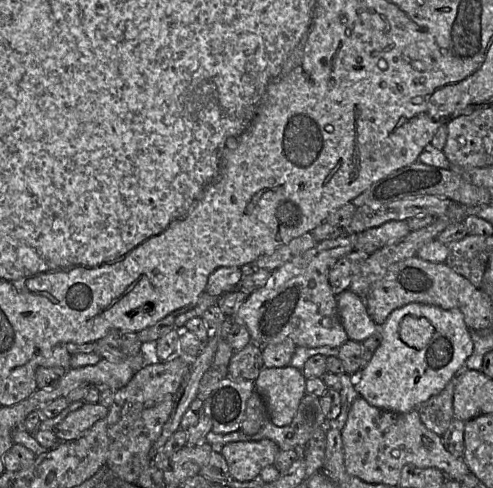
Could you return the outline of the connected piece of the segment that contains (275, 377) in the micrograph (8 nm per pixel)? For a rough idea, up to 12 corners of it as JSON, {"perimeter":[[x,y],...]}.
{"perimeter":[[292,366],[265,367],[254,381],[268,418],[290,426],[306,394]]}

